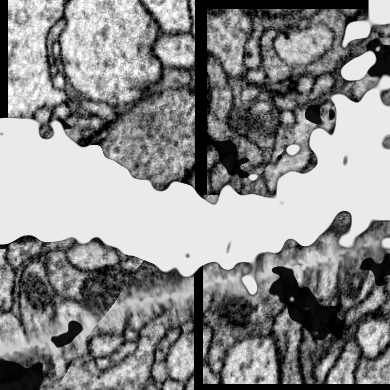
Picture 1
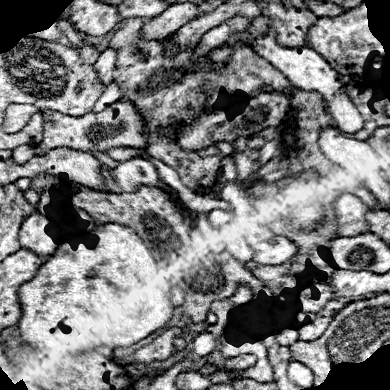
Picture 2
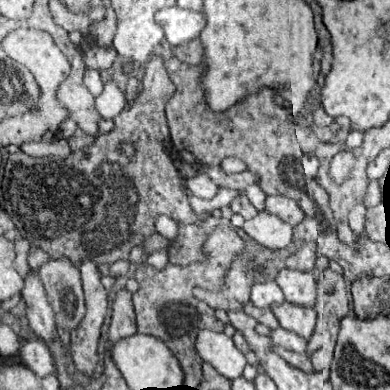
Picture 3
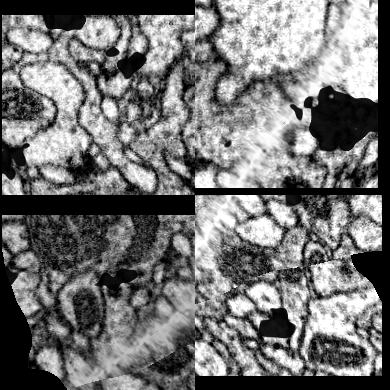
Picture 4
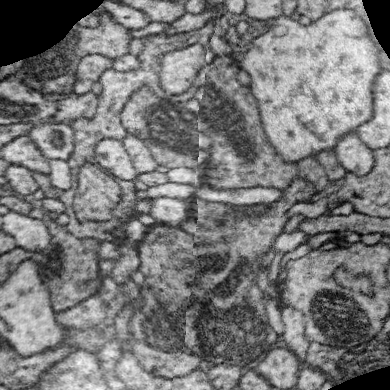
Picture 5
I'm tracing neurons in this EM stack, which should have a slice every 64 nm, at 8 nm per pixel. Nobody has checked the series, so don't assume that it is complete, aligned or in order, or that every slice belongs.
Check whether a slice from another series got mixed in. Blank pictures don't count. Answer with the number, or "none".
none

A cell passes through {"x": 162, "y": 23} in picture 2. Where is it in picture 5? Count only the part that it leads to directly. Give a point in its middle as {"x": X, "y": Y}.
{"x": 185, "y": 363}

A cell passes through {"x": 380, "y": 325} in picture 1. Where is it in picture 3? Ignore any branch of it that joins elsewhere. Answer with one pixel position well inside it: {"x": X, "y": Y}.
{"x": 36, "y": 356}

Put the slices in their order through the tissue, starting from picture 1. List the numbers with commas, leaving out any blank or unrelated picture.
1, 4, 3, 5, 2

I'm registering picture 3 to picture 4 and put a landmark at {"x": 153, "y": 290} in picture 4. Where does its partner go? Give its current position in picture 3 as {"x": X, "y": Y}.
{"x": 127, "y": 273}

